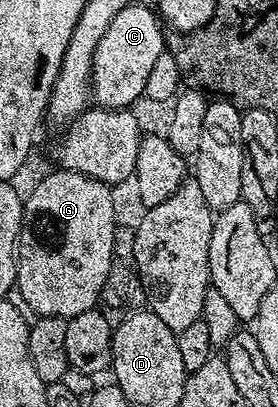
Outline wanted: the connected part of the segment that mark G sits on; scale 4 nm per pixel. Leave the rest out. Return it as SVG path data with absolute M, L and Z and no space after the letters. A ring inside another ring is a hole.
M55 171L40 179L22 203L16 294L35 315L69 320L99 305L114 259L116 219L113 193L106 183L80 172Z

